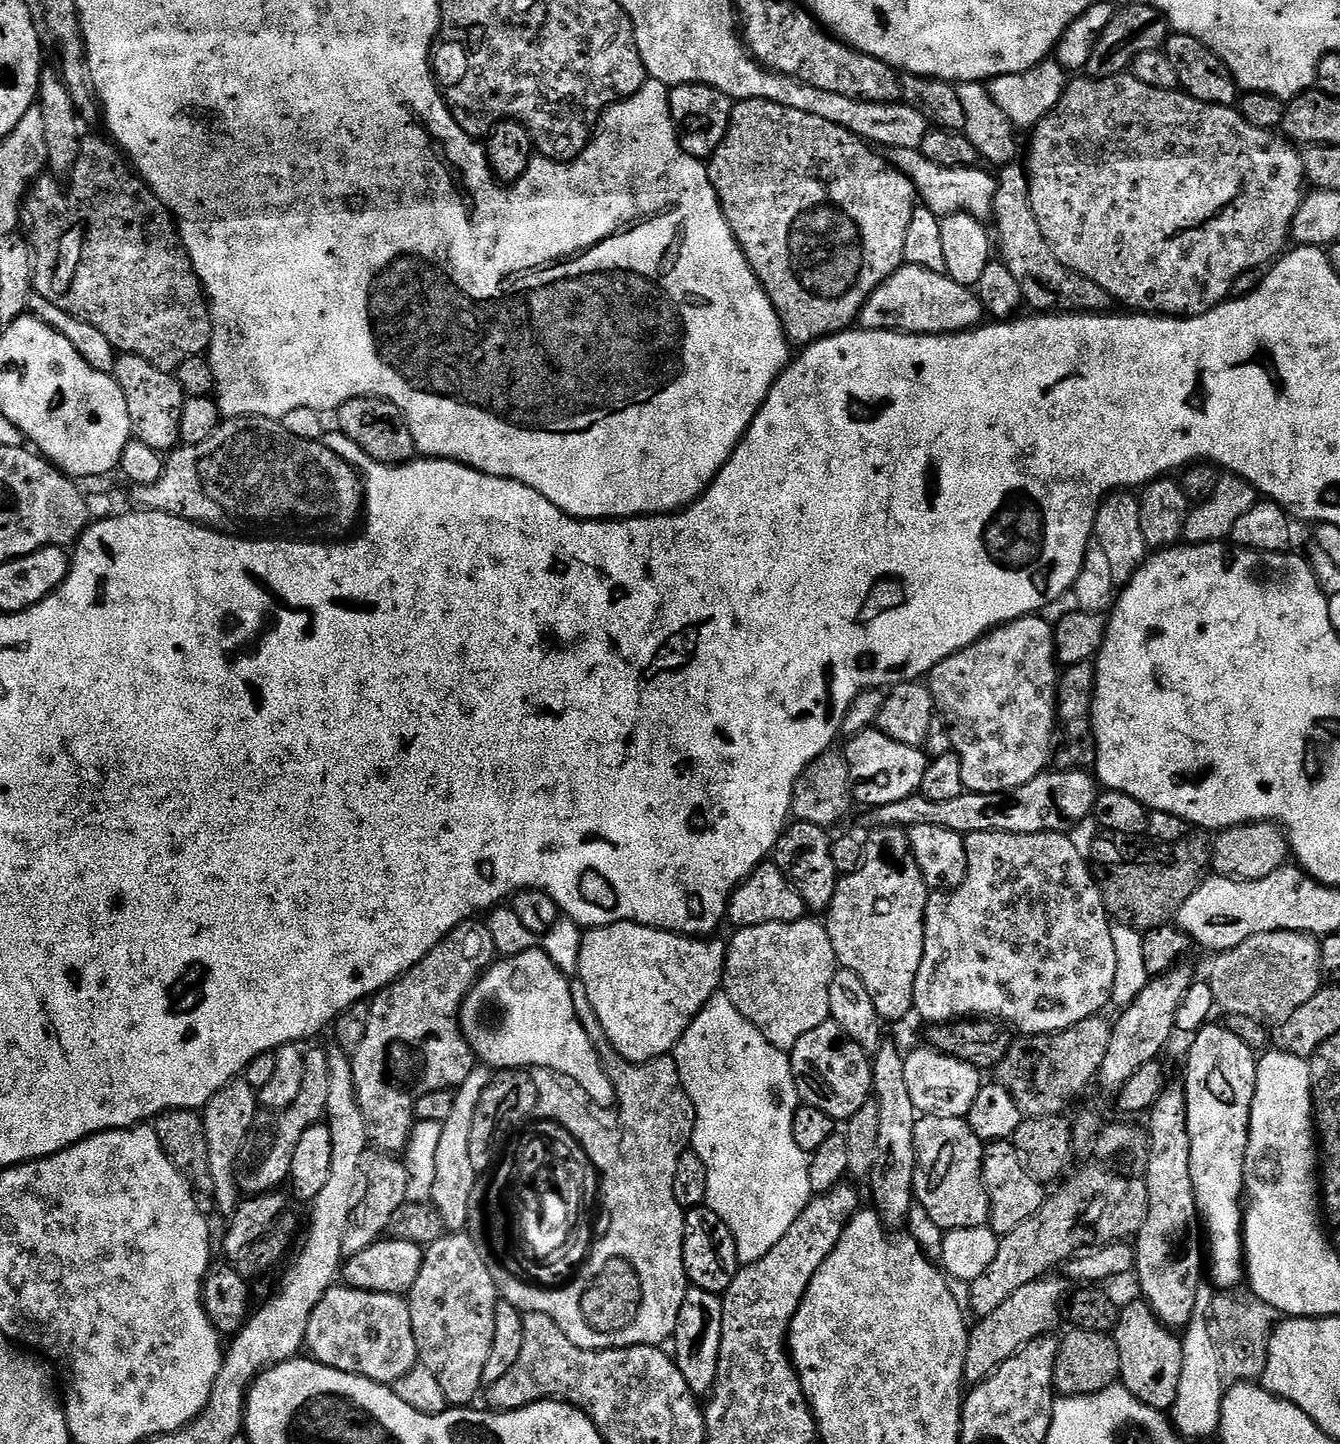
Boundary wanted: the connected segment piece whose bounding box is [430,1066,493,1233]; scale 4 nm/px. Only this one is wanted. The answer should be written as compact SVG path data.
M477 1066L470 1070L466 1082L462 1082L460 1087L455 1089L453 1098L453 1110L450 1116L441 1123L442 1138L438 1141L438 1167L434 1173L434 1194L430 1203L436 1207L438 1214L442 1214L442 1222L449 1233L463 1232L468 1227L469 1199L474 1191L477 1173L470 1163L470 1130L474 1126L474 1110L478 1110L478 1102L482 1099L482 1094L486 1094L486 1086L490 1086L493 1073L487 1067Z

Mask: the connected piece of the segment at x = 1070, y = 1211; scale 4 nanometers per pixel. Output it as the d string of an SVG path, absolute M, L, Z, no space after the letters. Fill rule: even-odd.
M1109 1123L1092 1143L1088 1158L1084 1168L1078 1169L1076 1173L1073 1171L1059 1185L1061 1188L1053 1196L1051 1193L1045 1199L1044 1205L1038 1210L1038 1214L1034 1214L1034 1218L1026 1218L1026 1222L1022 1222L1022 1226L1018 1226L1018 1230L1010 1230L1010 1234L1000 1237L998 1254L995 1256L994 1262L990 1262L990 1270L986 1270L986 1274L981 1274L979 1278L974 1278L969 1283L967 1307L976 1311L977 1317L994 1314L994 1310L998 1310L998 1306L1002 1306L1002 1302L1006 1302L1006 1298L1013 1296L1020 1287L1030 1286L1030 1282L1045 1279L1051 1273L1048 1272L1051 1268L1056 1268L1059 1264L1059 1268L1067 1265L1069 1260L1081 1255L1085 1250L1117 1242L1128 1242L1140 1235L1142 1226L1146 1226L1146 1214L1148 1213L1147 1131L1141 1125L1139 1128L1136 1124Z

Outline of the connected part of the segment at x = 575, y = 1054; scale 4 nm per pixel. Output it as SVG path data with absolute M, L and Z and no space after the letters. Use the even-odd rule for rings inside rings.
M539 947L530 948L528 951L518 954L517 956L509 956L500 958L493 963L492 967L477 980L476 985L468 992L468 997L462 1002L460 1007L460 1029L466 1038L466 1042L472 1048L472 1055L476 1057L481 1065L487 1066L492 1070L532 1070L540 1067L548 1067L550 1070L561 1072L569 1075L584 1091L585 1095L597 1109L608 1110L616 1104L616 1091L614 1090L614 1079L604 1068L604 1064L600 1060L598 1050L592 1043L591 1038L586 1034L586 1030L582 1030L582 1026L576 1017L574 1010L574 1002L570 994L570 980L567 975L560 972L558 966L549 958L547 953Z

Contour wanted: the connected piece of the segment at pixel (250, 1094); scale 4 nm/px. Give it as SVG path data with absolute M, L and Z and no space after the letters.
M243 1078L232 1080L204 1105L202 1115L210 1150L210 1174L216 1187L216 1212L227 1218L242 1199L240 1187L236 1184L236 1166L240 1163L240 1151L258 1115L257 1089L250 1087Z

